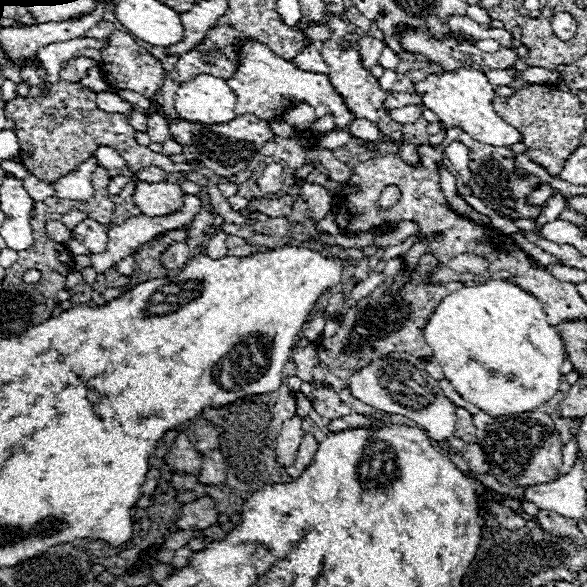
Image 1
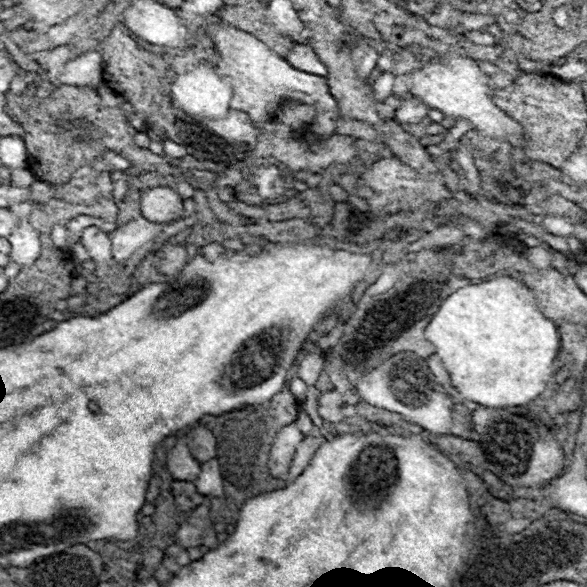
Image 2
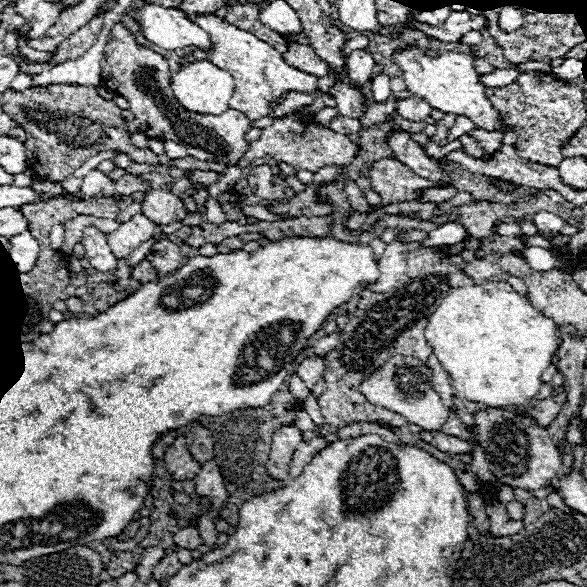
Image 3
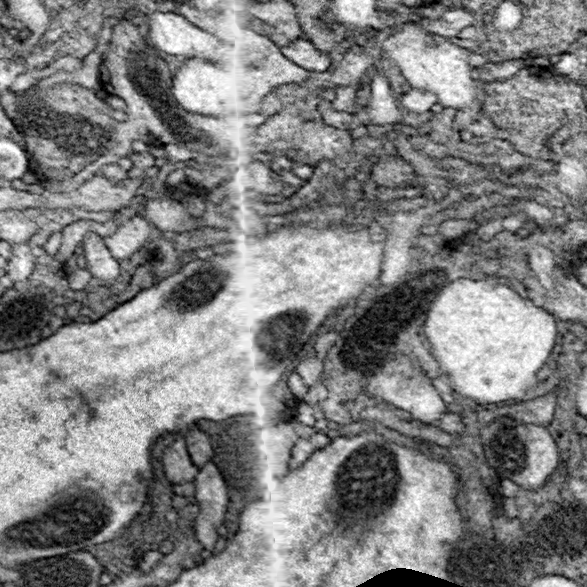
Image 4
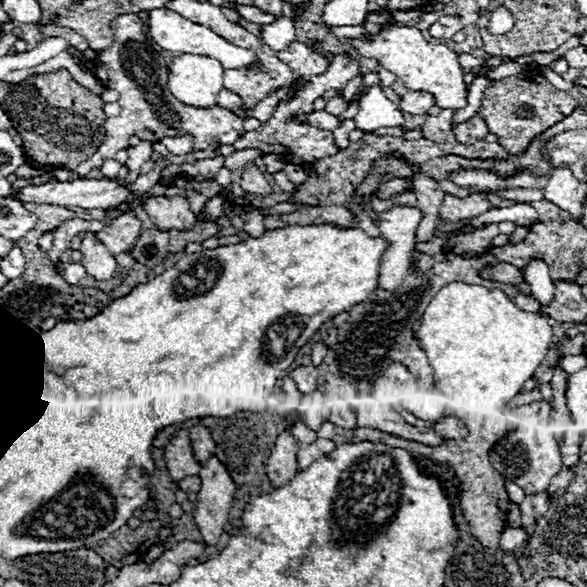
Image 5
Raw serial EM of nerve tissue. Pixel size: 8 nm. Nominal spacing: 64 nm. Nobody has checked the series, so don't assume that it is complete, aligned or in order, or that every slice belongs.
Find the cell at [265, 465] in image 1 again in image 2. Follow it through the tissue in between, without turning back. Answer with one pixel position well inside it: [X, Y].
[244, 436]

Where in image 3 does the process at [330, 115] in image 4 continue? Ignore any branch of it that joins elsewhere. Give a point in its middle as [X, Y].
[342, 125]

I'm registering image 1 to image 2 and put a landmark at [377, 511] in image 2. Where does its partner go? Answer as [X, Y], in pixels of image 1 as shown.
[383, 509]

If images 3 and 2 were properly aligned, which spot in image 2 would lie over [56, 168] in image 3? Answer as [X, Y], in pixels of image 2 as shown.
[56, 168]

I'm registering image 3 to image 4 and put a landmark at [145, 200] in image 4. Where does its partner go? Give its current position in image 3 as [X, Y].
[145, 196]

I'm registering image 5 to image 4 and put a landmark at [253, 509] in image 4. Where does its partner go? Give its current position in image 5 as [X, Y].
[255, 505]

